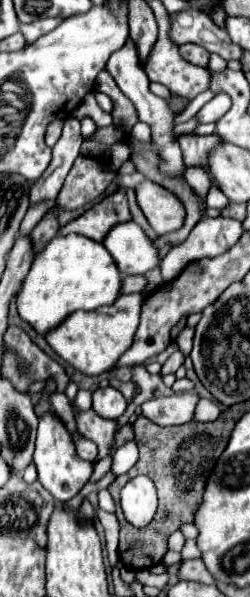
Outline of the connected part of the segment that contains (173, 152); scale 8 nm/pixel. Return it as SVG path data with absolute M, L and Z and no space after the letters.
M127 40L123 48L119 48L107 62L107 70L111 72L111 76L115 78L117 86L121 88L121 92L133 102L133 106L137 108L137 114L139 114L139 120L141 122L147 122L151 126L151 138L155 142L155 146L159 148L159 156L163 158L163 164L161 164L161 172L169 174L169 176L181 176L183 174L183 158L181 158L181 148L179 144L175 142L175 136L173 136L173 112L167 108L167 102L163 98L157 98L149 92L149 80L147 80L147 74L143 72L141 68L141 62L139 62L139 54L135 50L135 44L133 40Z

